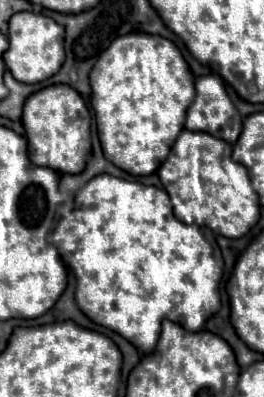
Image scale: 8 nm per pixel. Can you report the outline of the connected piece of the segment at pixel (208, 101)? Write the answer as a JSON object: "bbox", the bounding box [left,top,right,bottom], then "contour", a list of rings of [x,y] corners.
{"bbox":[186,76,242,144],"contour":[[[200,76],[196,80],[196,100],[188,108],[186,130],[208,132],[234,144],[242,132],[242,116],[224,90],[220,76]]]}

